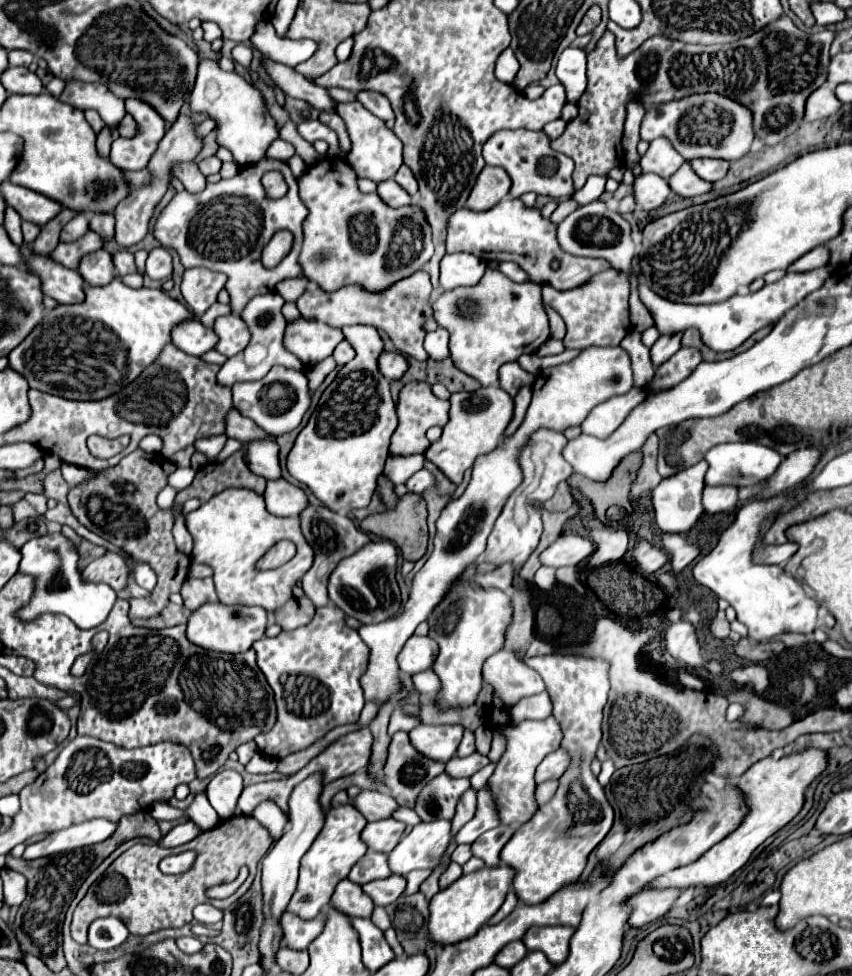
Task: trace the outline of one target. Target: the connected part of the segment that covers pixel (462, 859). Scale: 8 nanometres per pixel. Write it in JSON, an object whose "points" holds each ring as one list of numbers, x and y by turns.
{"points":[[458,845,452,853,452,861,458,863,458,865,464,865,468,859,472,857,472,851,470,851,470,845]]}

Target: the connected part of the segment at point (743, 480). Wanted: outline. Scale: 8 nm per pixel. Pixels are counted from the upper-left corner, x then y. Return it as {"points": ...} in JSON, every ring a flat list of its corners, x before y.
{"points":[[752,441,746,443,720,443,706,451,704,459,708,461,706,471,706,485,734,485,734,487,748,487,758,485,768,479,782,461,782,455]]}

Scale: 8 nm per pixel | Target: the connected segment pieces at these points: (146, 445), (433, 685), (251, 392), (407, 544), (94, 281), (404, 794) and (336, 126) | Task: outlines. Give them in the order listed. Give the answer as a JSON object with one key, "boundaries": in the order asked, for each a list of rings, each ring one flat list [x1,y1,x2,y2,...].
{"boundaries":[[[148,435,148,437,144,437,144,439,140,441,140,447,142,447,144,451,158,453,158,451,162,449,162,439,160,439,160,437,156,437,156,435]],[[432,669,412,675,412,683,416,685,416,689,420,689,422,695,434,695,436,689,440,689,440,679,436,677,436,673,432,673]],[[272,367,266,377,252,381,252,383,236,383,232,385,232,405,244,415,250,417,264,433,278,437,296,429,310,407,310,393,308,393,308,379,300,377,294,369,286,367]],[[406,493,398,499,398,503,392,509,386,509,382,513,368,515,364,521,360,521,360,529,366,533,374,533,382,539,392,541,408,561,418,561,426,553,428,545,428,527,426,527,426,503,416,493]],[[98,249,94,253,88,253,80,259,78,271,82,275,82,279,88,285,106,285,108,281,112,281,116,277,110,253,106,249]],[[394,733,388,747,388,761,384,765,382,783,398,805,414,809,422,787,440,773,444,773,444,763,420,757,420,753,412,749,408,733]],[[320,113,318,121,324,123,324,125,328,125,330,129,336,131,336,135,338,135,340,145,342,145,344,151,350,149,350,145,348,145,348,135,346,135,346,129,344,129,344,121,340,121,340,117,336,117,334,113]]]}

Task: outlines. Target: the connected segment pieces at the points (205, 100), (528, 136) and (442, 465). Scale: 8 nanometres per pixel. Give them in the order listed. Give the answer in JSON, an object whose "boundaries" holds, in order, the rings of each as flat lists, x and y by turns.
{"boundaries":[[[204,59,198,65,194,89,190,93,190,113,206,113,216,123,216,143,228,149,236,163,256,163,266,155,266,149,278,139,276,121,266,109,262,93,234,71,222,71,214,59]],[[528,129,496,131,484,143,484,161,488,165,498,165,506,169,506,173,512,179,512,189,510,189,512,197,520,197,528,191,536,195,546,195,552,199,574,195,574,183,572,183,574,161,564,153,554,151,550,147,550,137,546,137,542,131,528,131]],[[480,387,474,393,450,395,450,419,442,429,440,441,432,443,424,457,432,461,454,485,462,483,462,475,470,469,478,455,486,455,500,445,502,433,512,419,514,401,500,387]]]}

